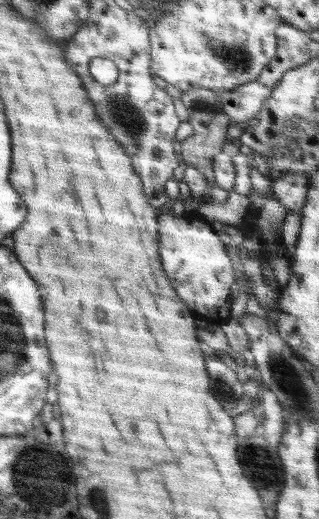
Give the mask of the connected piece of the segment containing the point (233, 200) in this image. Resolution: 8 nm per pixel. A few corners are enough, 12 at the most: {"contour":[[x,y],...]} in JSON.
{"contour":[[229,190],[222,202],[196,204],[209,223],[240,225],[251,208],[249,196]]}

